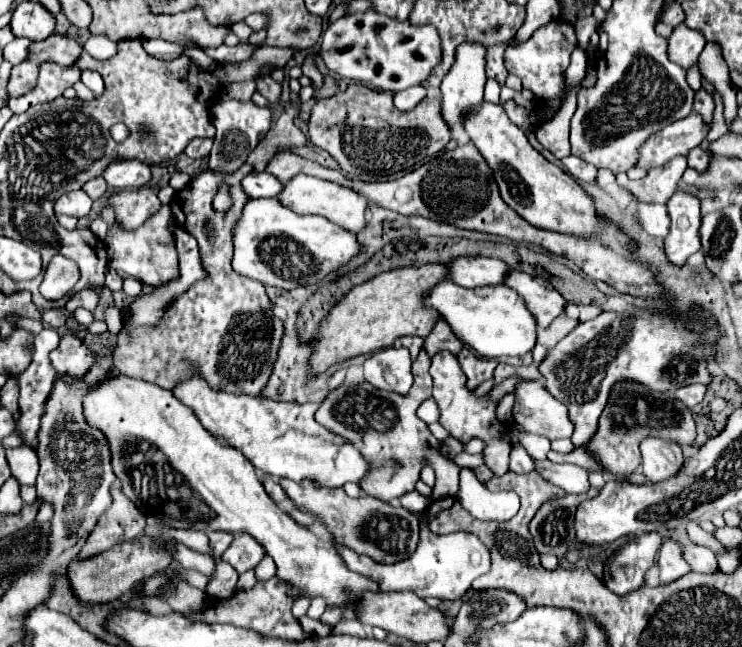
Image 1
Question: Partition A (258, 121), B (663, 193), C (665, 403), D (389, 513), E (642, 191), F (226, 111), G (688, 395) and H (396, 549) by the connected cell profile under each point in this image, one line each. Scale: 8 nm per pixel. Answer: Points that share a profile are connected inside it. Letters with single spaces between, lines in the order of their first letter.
A F
B E
C
D H
G

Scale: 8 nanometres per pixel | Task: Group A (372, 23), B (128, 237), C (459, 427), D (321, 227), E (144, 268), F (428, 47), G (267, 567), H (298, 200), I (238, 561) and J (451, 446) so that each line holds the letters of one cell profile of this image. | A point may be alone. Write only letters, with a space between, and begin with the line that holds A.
A F
B E
C
D
G
H
I
J

